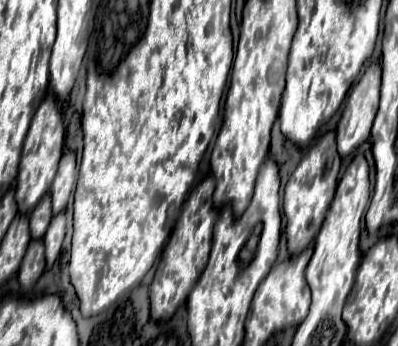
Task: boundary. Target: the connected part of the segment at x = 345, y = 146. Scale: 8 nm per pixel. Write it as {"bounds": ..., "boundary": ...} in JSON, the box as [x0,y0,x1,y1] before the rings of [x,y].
{"bounds":[338,63,380,153],"boundary":[[[372,63],[348,93],[342,119],[338,123],[338,153],[354,153],[368,141],[380,101],[380,63]]]}

